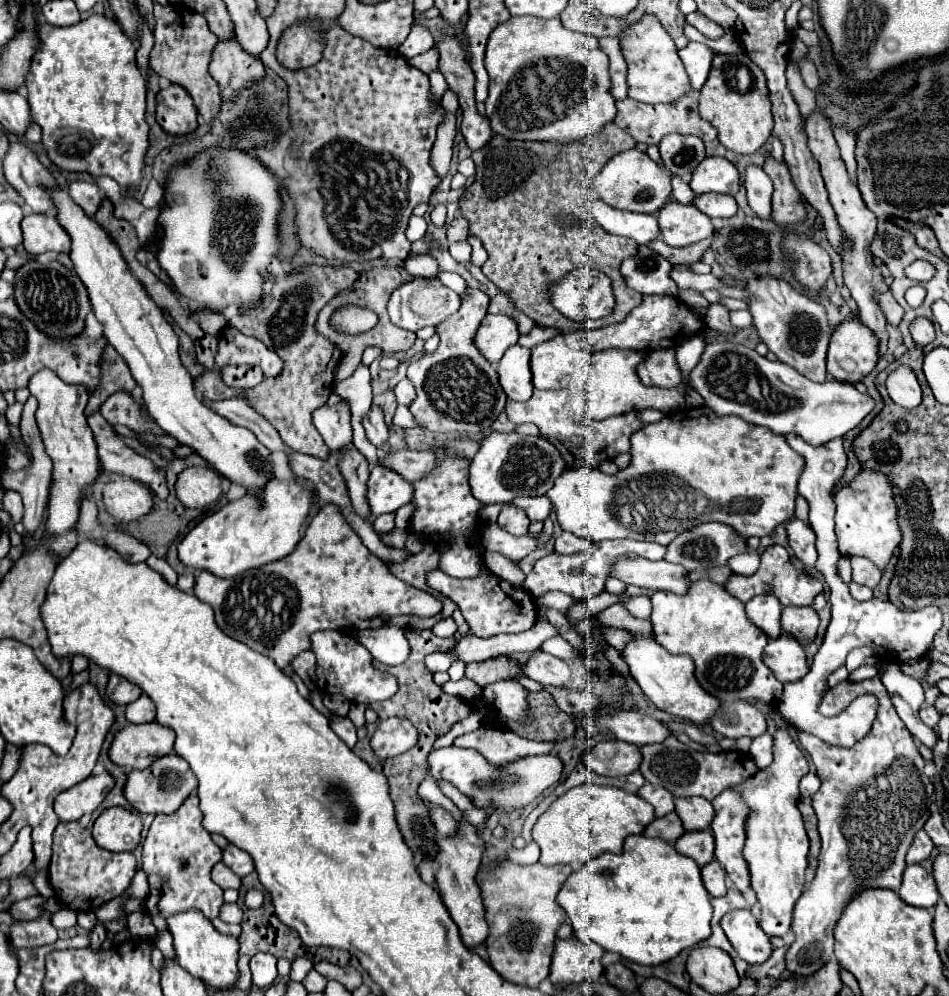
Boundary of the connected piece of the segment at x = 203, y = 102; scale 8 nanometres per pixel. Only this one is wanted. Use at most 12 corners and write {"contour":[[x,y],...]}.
{"contour":[[155,5],[151,67],[183,85],[207,125],[221,109],[209,73],[217,37],[203,13]]}

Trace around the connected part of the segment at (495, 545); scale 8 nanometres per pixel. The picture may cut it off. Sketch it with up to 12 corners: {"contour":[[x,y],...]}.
{"contour":[[495,523],[483,529],[487,551],[513,561],[541,547],[539,537],[515,537]]}

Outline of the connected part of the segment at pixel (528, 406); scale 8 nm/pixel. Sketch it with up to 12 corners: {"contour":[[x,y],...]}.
{"contour":[[567,391],[507,403],[513,423],[535,423],[567,468],[597,467],[629,451],[635,413],[575,425]]}

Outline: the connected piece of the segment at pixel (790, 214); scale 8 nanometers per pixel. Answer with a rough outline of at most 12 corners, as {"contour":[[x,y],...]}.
{"contour":[[767,155],[773,217],[779,227],[805,219],[787,163]]}

